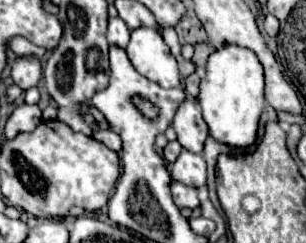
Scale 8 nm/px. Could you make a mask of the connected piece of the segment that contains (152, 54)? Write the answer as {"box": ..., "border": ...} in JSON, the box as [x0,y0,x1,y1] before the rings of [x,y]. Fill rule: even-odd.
{"box":[127,27,181,87],"border":[[[139,27],[131,31],[131,41],[127,45],[127,55],[133,67],[147,79],[159,83],[161,87],[179,87],[181,75],[175,57],[171,55],[167,43],[153,27]]]}

